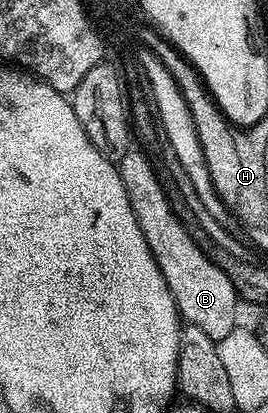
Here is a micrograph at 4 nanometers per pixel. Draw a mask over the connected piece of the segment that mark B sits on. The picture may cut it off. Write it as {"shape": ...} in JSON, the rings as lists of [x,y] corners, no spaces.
{"shape":[[[131,148],[126,151],[124,157],[117,159],[116,165],[120,172],[120,180],[124,180],[124,192],[128,192],[128,204],[132,204],[132,212],[136,212],[136,224],[140,224],[140,232],[144,232],[144,240],[148,242],[148,248],[176,300],[183,323],[200,328],[214,343],[224,340],[228,332],[236,329],[237,322],[234,321],[238,318],[240,295],[235,290],[232,280],[228,280],[225,272],[198,247],[196,240],[192,240],[192,236],[184,232],[184,224],[180,224],[176,212],[172,212],[172,204],[168,204],[168,196],[164,196],[164,188],[147,154],[142,153],[141,149]]]}

